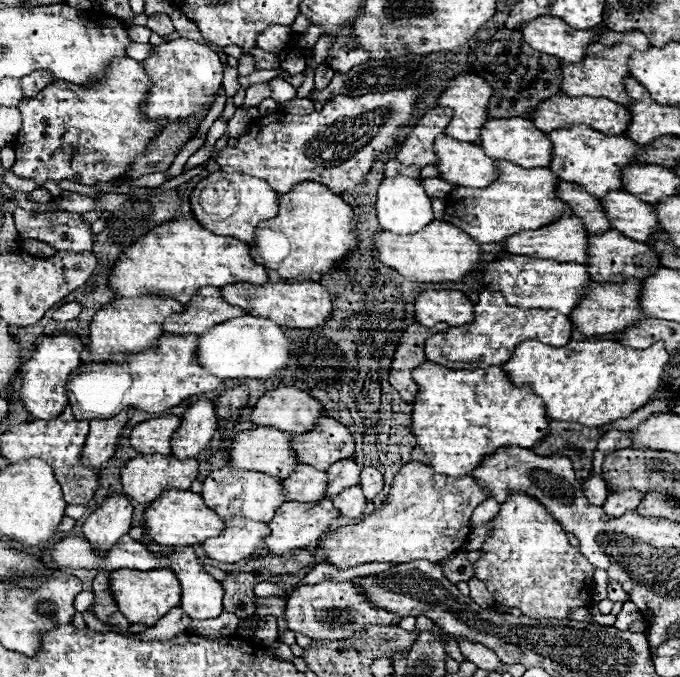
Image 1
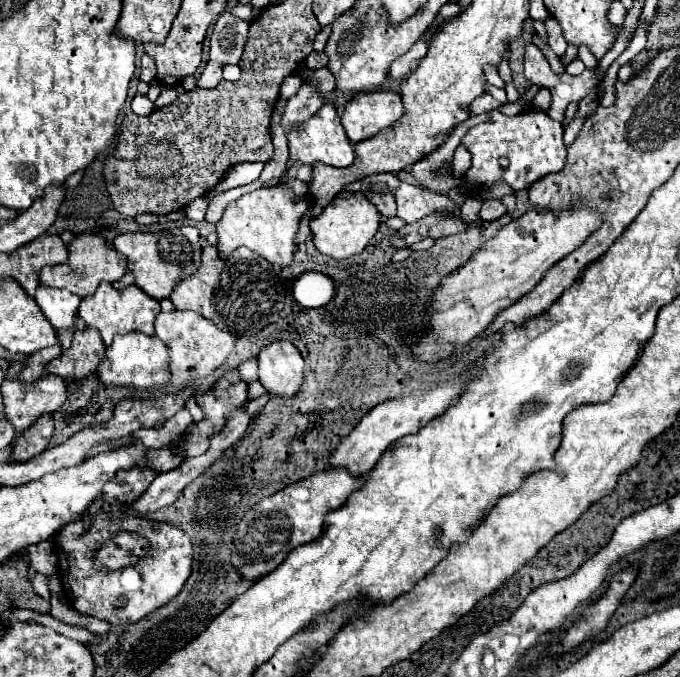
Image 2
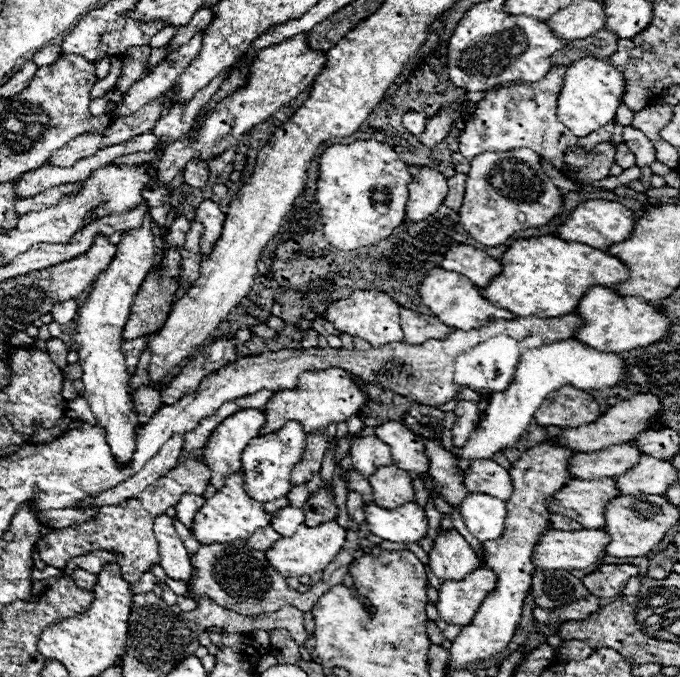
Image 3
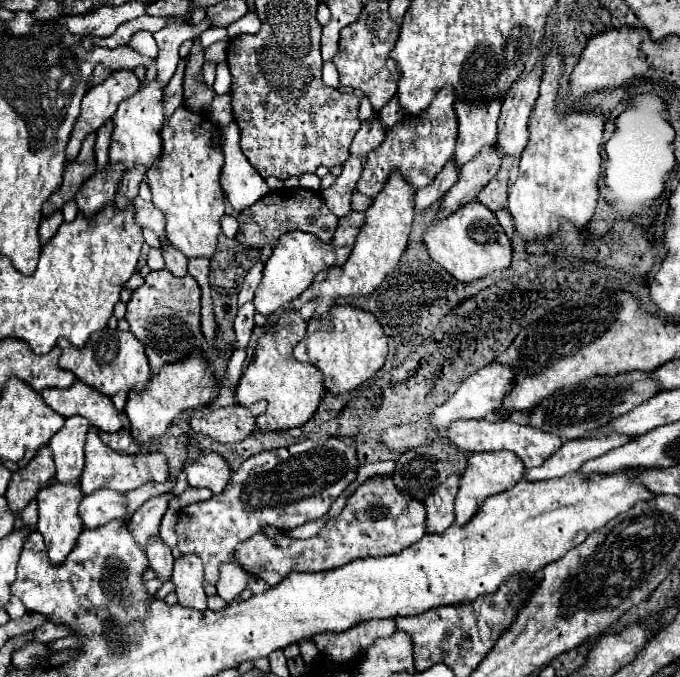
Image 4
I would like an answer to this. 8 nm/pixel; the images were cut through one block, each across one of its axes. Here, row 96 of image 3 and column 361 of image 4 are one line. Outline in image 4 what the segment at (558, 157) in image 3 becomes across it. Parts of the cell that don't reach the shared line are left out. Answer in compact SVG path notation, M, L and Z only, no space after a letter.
M378 474L372 480L366 480L364 484L360 484L348 498L346 498L346 506L340 512L338 518L330 518L324 526L326 536L318 534L312 536L308 540L300 540L300 538L290 538L284 534L278 534L276 538L268 538L266 534L258 532L254 534L250 540L240 542L234 550L234 558L236 562L248 572L254 574L258 578L262 578L264 582L268 582L270 586L276 586L282 578L286 578L290 572L322 572L322 570L332 570L332 568L340 568L356 558L366 558L366 556L390 556L390 554L398 554L404 548L412 546L414 542L418 542L424 534L426 534L426 508L424 502L408 498L402 490L398 490L392 484L392 478L388 474Z

